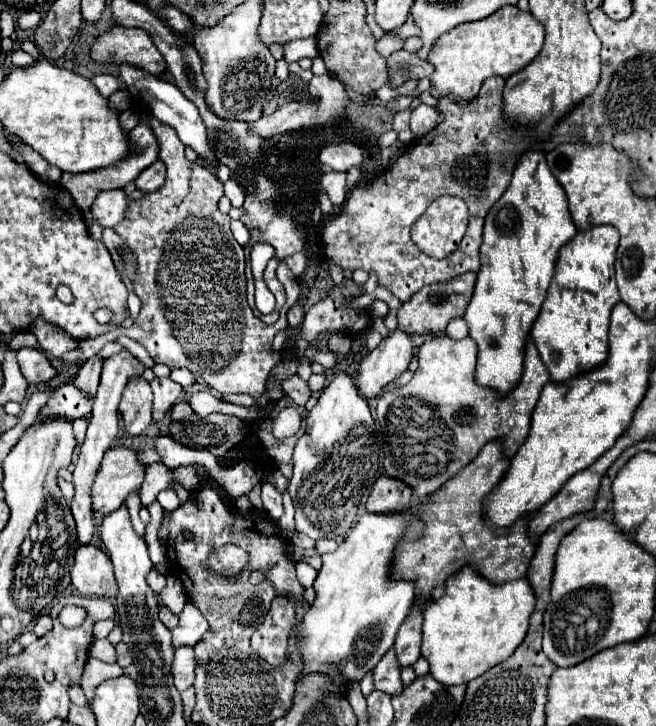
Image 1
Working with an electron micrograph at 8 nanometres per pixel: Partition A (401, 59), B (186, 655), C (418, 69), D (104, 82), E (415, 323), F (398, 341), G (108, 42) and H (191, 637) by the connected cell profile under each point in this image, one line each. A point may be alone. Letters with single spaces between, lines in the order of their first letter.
A C
B
D
E
F
G
H

